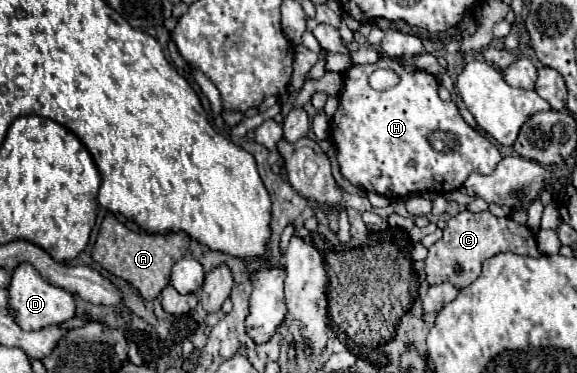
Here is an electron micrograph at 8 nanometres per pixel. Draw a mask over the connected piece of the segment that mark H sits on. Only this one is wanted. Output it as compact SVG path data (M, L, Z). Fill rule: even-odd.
M384 58L366 66L350 66L344 72L344 86L340 90L338 102L340 106L332 116L330 136L338 150L340 170L344 178L350 180L350 184L366 192L378 192L390 200L408 198L410 194L420 194L420 192L446 194L458 190L464 184L464 180L470 176L470 172L478 172L486 176L494 172L498 160L502 160L498 148L464 122L452 100L448 102L440 100L438 80L432 74L422 70L408 74L396 60ZM378 68L388 68L396 72L400 76L400 82L384 92L374 90L368 84L368 78Z

